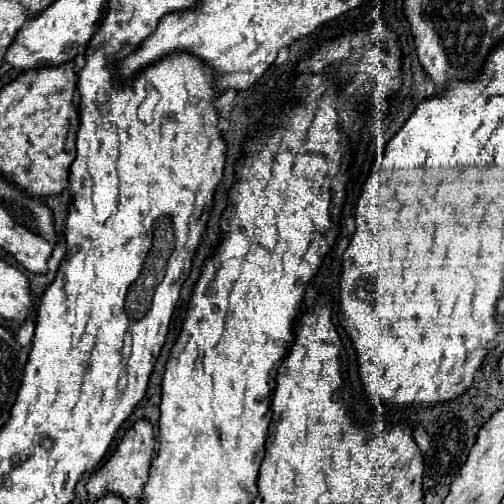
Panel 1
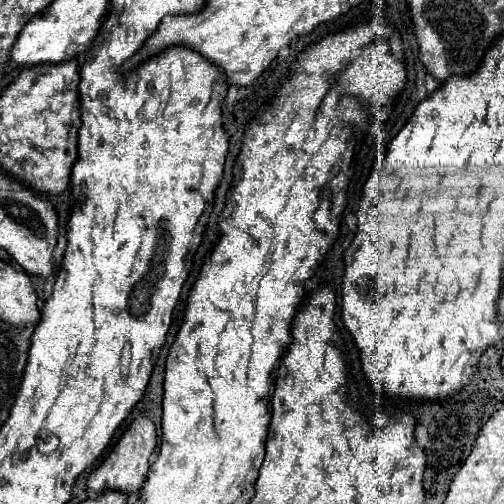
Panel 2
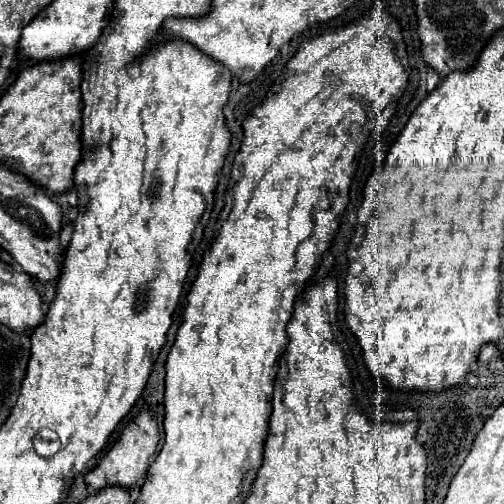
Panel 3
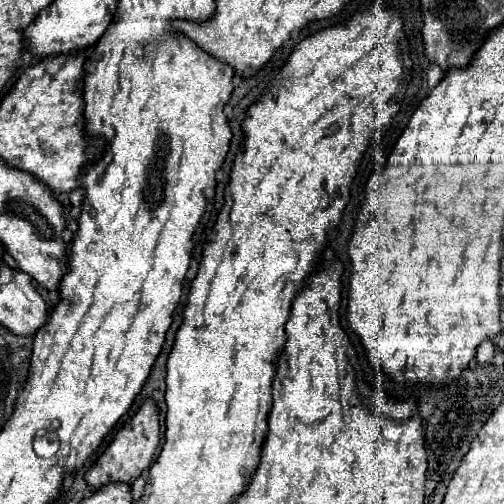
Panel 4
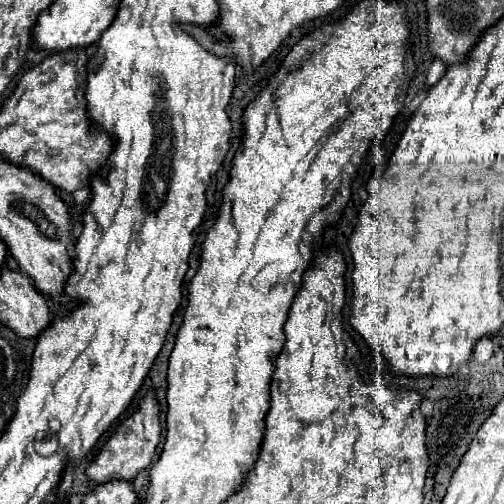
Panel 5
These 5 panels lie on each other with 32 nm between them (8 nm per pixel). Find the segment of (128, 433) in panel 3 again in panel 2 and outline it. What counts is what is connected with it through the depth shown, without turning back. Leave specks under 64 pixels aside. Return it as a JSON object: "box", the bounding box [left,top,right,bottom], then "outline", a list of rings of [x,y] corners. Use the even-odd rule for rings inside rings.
{"box":[88,416,156,494],"outline":[[[138,416],[128,430],[124,432],[124,436],[118,440],[118,444],[114,446],[114,450],[110,452],[110,456],[88,476],[88,490],[102,494],[106,490],[118,490],[122,494],[138,494],[142,484],[146,482],[146,474],[150,468],[150,456],[156,448],[156,426],[150,418],[146,416]]]}

